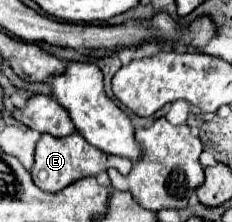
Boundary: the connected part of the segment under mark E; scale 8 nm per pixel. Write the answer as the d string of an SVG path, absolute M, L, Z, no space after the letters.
M71 133L67 137L51 137L51 135L41 135L41 139L37 141L37 149L35 149L35 163L31 167L31 177L33 183L49 193L61 191L67 185L71 185L73 181L79 181L83 177L95 177L101 171L107 169L117 169L121 175L127 175L131 171L131 161L125 157L115 157L115 155L107 155L101 153L99 149L95 149L93 145L89 145L79 133Z

